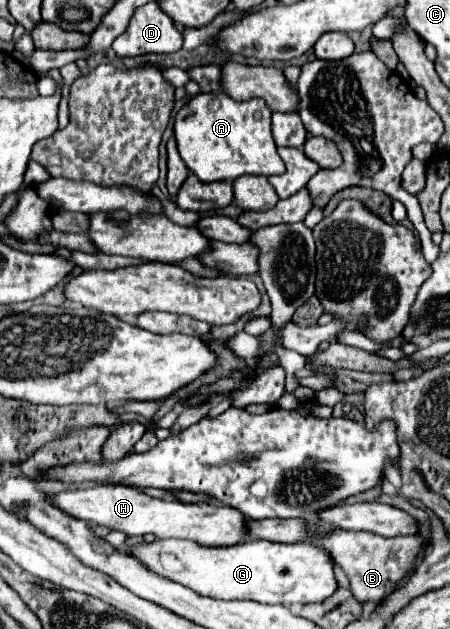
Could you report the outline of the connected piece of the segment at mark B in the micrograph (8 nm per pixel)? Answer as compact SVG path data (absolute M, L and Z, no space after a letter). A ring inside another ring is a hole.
M336 528L332 536L324 536L324 540L312 540L312 544L320 544L332 560L348 574L350 588L360 602L374 602L380 604L400 582L408 578L414 570L416 556L422 548L420 536L396 536L396 538L382 538L370 532L350 532Z

